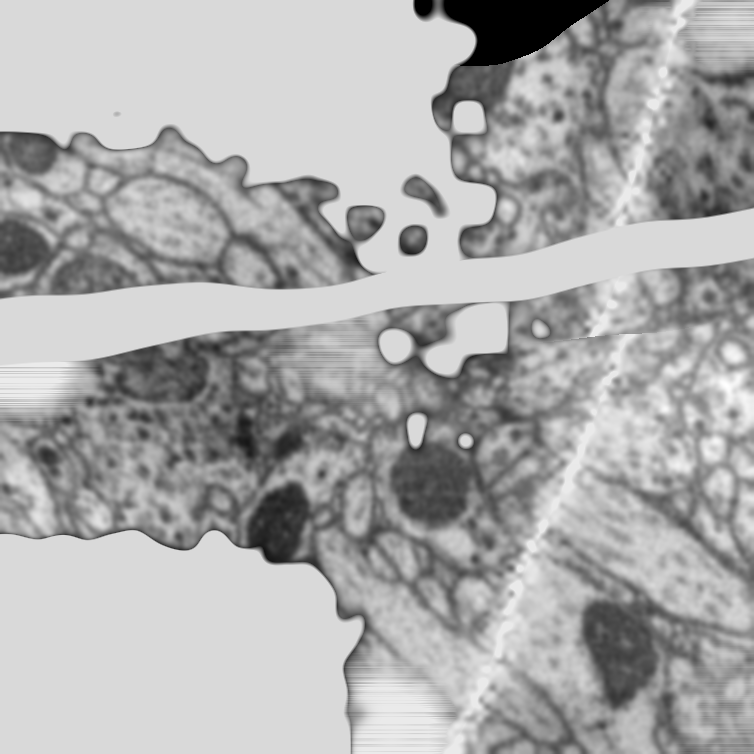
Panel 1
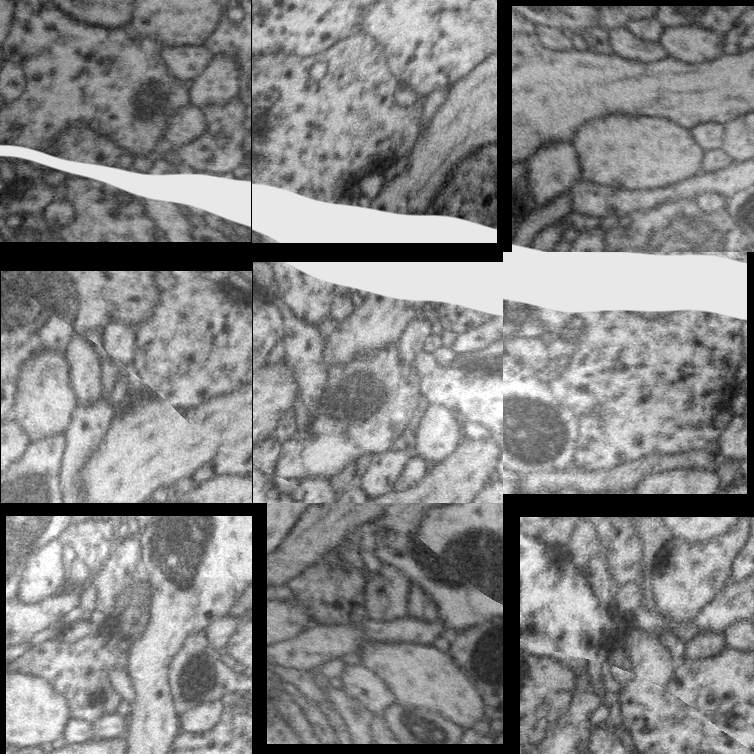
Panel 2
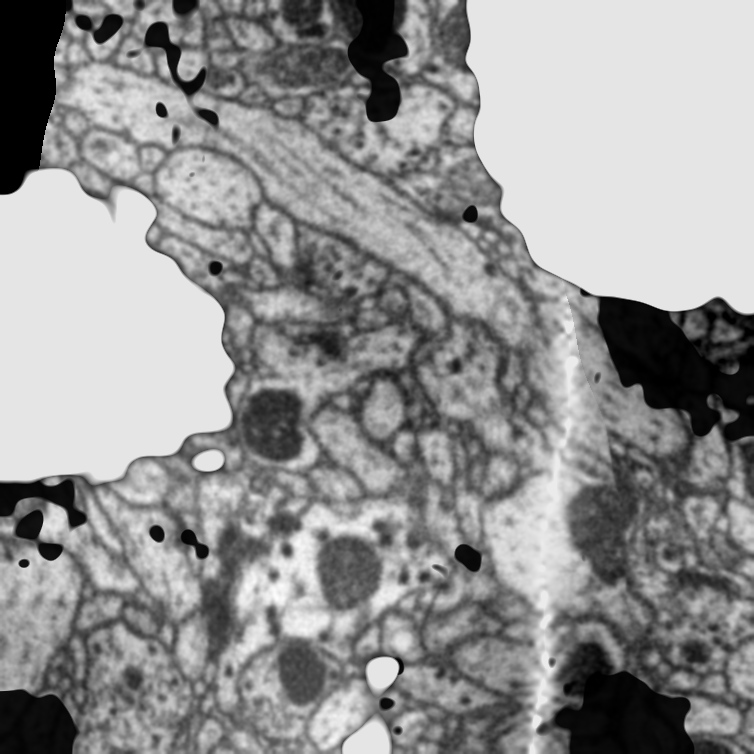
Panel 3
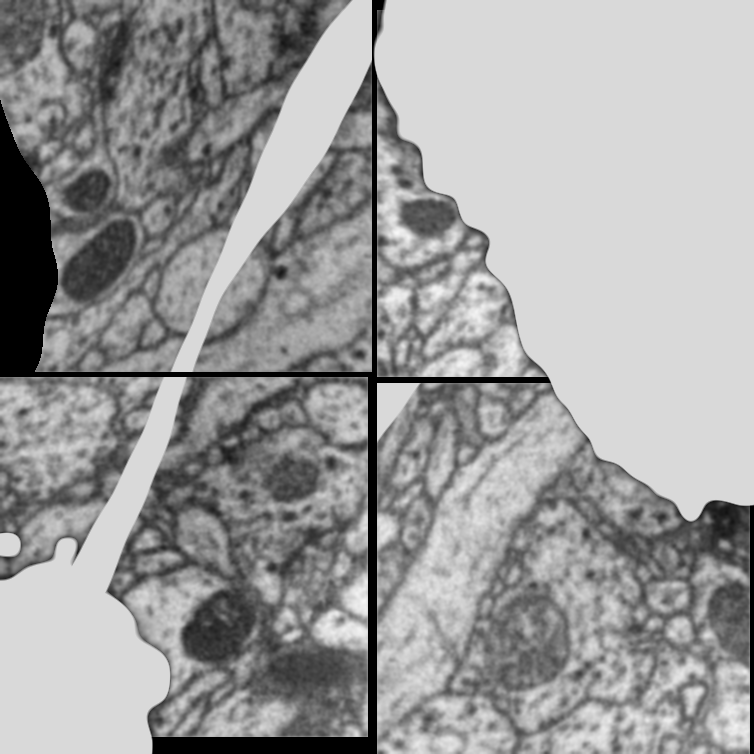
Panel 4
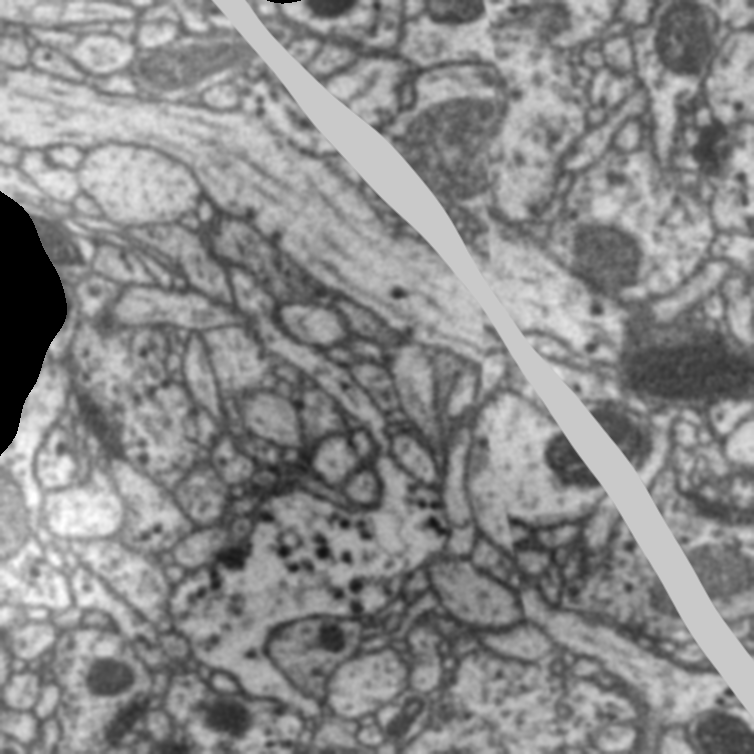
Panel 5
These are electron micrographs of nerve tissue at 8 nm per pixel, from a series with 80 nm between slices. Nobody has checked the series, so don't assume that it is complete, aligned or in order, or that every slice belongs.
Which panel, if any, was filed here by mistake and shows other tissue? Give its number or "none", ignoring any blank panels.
none

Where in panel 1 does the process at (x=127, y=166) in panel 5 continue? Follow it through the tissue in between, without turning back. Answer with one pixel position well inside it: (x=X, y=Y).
(x=174, y=221)

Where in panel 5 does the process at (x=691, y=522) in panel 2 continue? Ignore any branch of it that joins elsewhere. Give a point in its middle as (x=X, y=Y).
(x=91, y=511)

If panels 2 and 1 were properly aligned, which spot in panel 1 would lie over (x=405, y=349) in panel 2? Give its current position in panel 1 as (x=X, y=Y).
(x=395, y=422)

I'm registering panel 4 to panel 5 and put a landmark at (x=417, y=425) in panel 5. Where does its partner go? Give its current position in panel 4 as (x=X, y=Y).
(x=443, y=395)

